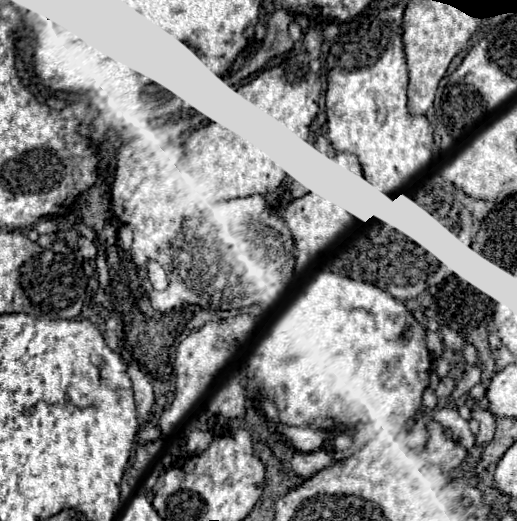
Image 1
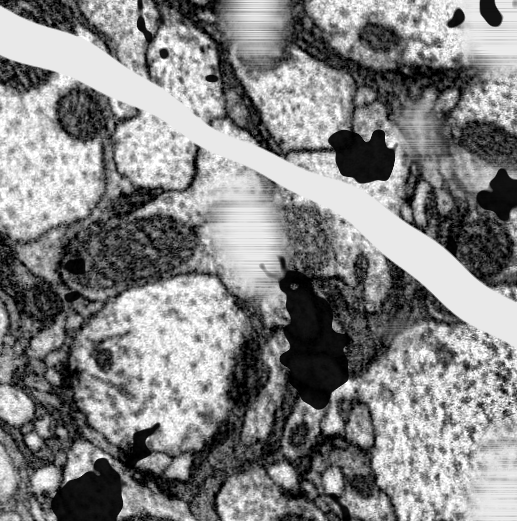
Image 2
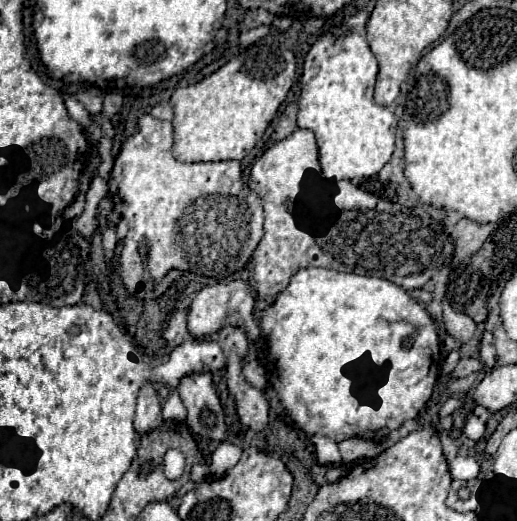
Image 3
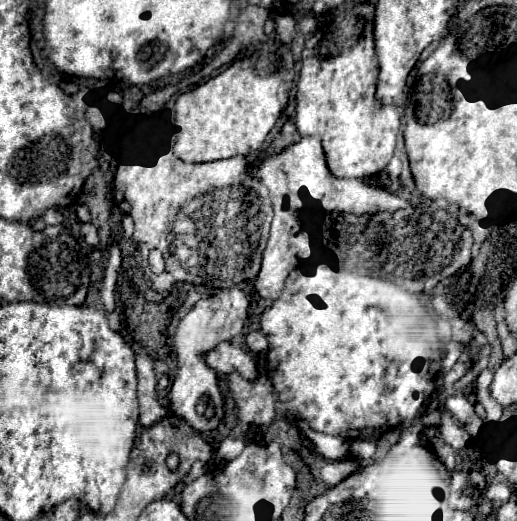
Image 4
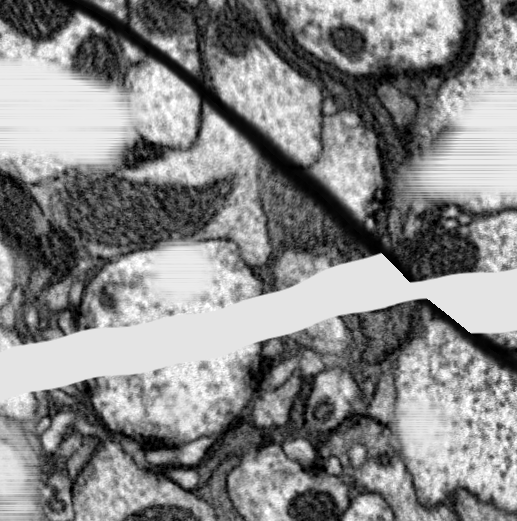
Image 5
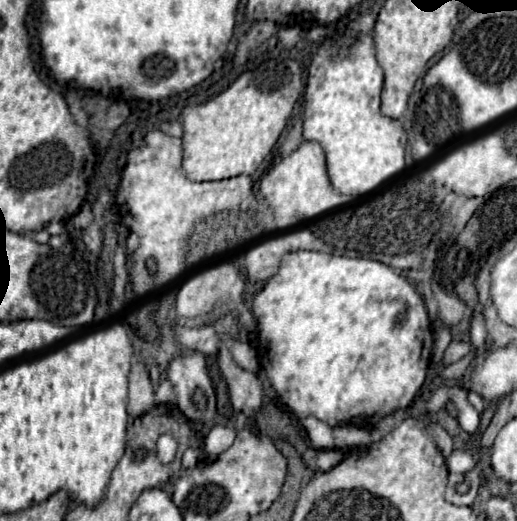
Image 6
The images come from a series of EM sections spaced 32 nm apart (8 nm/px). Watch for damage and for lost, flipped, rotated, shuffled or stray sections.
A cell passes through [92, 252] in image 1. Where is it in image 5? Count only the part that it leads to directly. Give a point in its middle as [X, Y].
[413, 227]

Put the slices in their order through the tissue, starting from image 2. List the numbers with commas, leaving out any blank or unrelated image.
2, 3, 6, 5, 4, 1

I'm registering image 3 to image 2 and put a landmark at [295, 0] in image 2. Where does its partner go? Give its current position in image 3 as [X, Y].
[230, 14]

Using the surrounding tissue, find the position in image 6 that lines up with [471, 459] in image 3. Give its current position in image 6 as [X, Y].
[467, 452]

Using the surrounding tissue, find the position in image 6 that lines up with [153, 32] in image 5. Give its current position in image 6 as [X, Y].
[351, 58]

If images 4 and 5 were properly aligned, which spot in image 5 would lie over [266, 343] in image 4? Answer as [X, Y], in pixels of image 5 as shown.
[262, 351]

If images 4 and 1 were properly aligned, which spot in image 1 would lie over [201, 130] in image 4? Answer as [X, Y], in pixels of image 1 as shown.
[215, 167]

